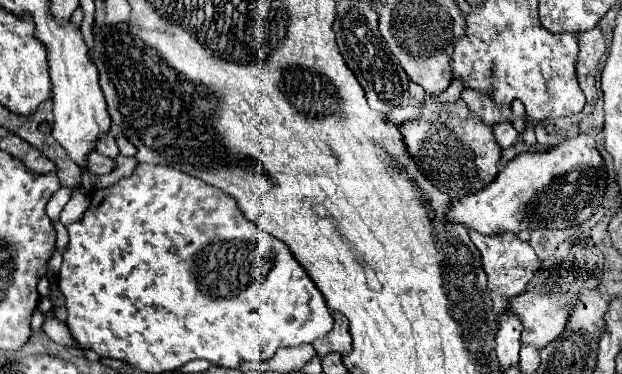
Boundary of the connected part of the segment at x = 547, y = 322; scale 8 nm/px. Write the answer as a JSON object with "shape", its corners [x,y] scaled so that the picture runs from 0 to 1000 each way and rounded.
{"shape":[[[918,690],[905,695],[902,706],[883,717],[883,722],[863,722],[857,733],[857,743],[850,749],[850,770],[838,786],[818,802],[818,824],[825,834],[831,834],[831,845],[841,861],[841,893],[838,893],[838,914],[841,920],[854,920],[860,930],[876,930],[886,909],[892,909],[905,882],[908,866],[915,861],[915,840],[918,840],[918,807],[931,791],[934,775],[957,775],[960,770],[960,743],[957,738],[944,738],[944,749],[934,743],[934,765],[928,765],[928,711]]]}

